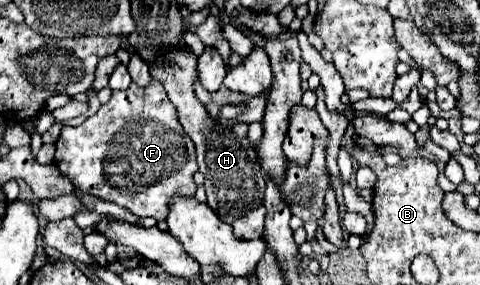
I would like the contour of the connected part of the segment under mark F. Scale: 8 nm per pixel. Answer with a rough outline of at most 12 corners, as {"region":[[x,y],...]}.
{"region":[[158,81],[64,127],[78,191],[166,219],[194,197],[194,143]]}

